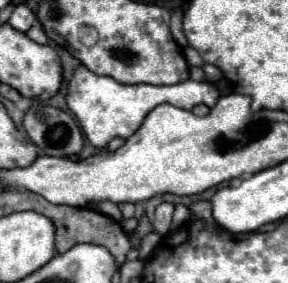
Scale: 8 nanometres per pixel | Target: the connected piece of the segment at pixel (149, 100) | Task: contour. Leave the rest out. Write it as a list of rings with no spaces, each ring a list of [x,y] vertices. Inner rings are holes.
[[[79,66],[67,86],[67,106],[75,114],[83,134],[87,140],[97,146],[105,148],[111,138],[121,136],[129,138],[139,126],[143,124],[145,116],[159,104],[173,104],[177,108],[191,110],[197,104],[205,104],[209,108],[215,106],[219,100],[219,90],[209,84],[209,82],[195,82],[195,80],[185,80],[181,84],[173,86],[151,86],[151,84],[119,84],[117,80],[109,76],[97,76],[85,66]]]

